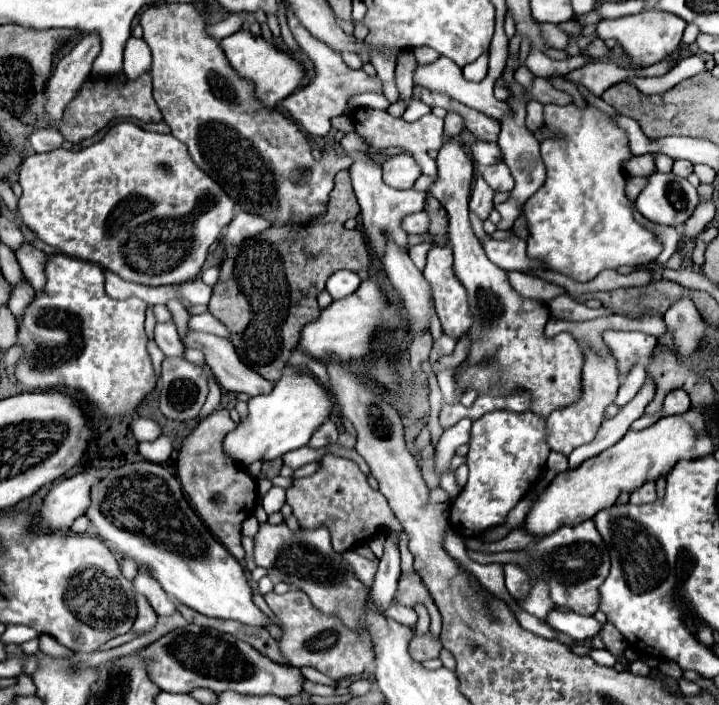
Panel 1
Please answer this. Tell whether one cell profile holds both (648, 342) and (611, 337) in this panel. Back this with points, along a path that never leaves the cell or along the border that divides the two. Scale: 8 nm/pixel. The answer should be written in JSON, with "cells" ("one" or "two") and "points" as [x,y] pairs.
{"cells":"one","points":[[648,343],[637,343]]}

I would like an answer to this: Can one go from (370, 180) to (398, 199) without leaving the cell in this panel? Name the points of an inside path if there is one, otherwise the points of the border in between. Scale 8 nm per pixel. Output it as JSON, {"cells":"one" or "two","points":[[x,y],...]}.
{"cells":"one","points":[[380,195]]}

